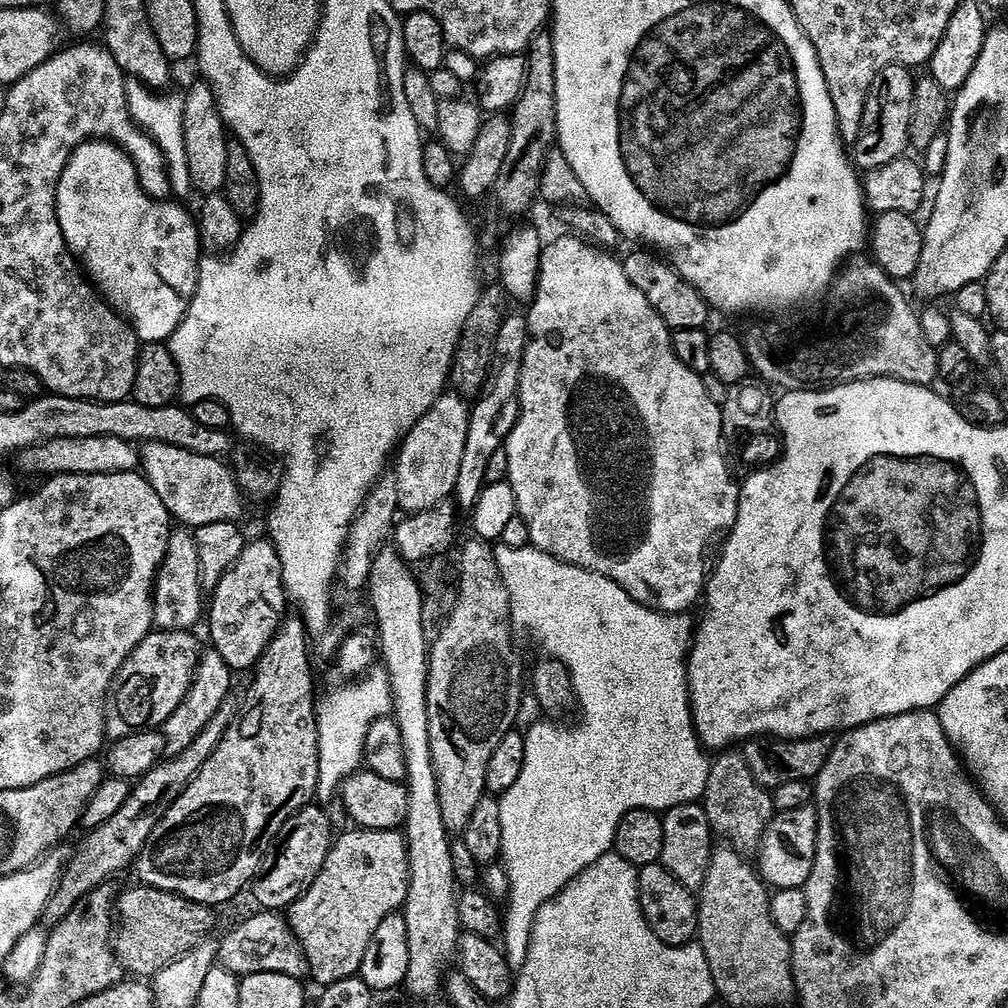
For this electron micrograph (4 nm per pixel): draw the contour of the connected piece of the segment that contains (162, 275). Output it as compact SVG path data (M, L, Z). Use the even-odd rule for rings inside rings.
M86 142L80 148L72 153L68 160L68 165L64 168L64 173L60 176L60 184L56 187L56 214L55 219L58 221L58 232L66 245L67 251L77 256L79 267L86 273L87 279L94 285L97 293L103 296L121 316L127 318L132 329L136 331L136 338L141 345L145 344L162 344L171 341L176 332L176 327L184 320L185 313L188 312L188 306L194 294L196 293L196 282L200 278L200 261L202 251L200 252L200 242L202 235L200 233L197 221L178 205L173 202L157 202L148 197L139 184L136 176L135 166L131 158L123 149L117 147L111 142Z

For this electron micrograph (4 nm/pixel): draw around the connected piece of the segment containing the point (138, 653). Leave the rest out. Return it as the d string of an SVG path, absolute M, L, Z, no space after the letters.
M152 630L128 655L102 696L104 731L109 741L126 738L130 730L162 726L174 710L178 710L180 703L188 697L198 663L198 647L192 635L191 631Z

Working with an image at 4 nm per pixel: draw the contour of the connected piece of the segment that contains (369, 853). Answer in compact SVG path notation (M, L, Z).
M360 828L352 831L356 832L348 832L333 843L318 878L290 909L292 933L299 938L308 956L311 979L316 979L320 986L357 975L366 946L370 946L370 938L374 938L374 930L382 926L387 916L397 915L408 899L408 841L405 833L395 828Z

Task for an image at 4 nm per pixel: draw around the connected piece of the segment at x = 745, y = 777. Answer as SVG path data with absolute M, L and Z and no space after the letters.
M721 751L717 755L720 757L713 762L708 772L708 781L702 784L702 803L713 829L725 828L732 836L756 838L773 818L772 798L769 789L763 788L754 778L743 751L730 751Z

